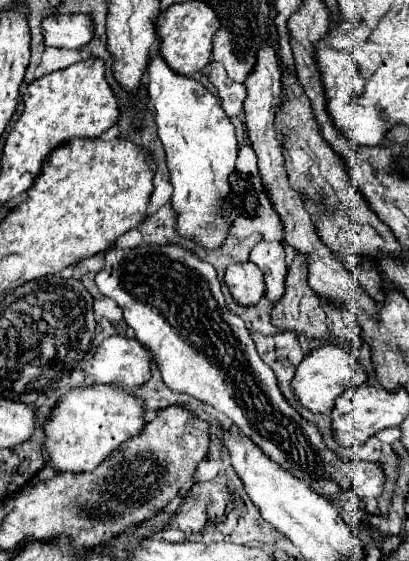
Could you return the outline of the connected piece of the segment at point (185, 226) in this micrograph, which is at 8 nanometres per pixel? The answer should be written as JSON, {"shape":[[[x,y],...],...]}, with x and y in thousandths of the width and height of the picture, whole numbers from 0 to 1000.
{"shape":[[[391,96],[362,118],[362,168],[377,182],[386,246],[401,257],[416,328],[425,332],[416,367],[430,378],[430,414],[504,446],[528,446],[553,428],[567,399],[543,381],[543,360],[562,346],[557,317],[582,282],[577,232],[533,178],[489,146],[421,128]]]}

